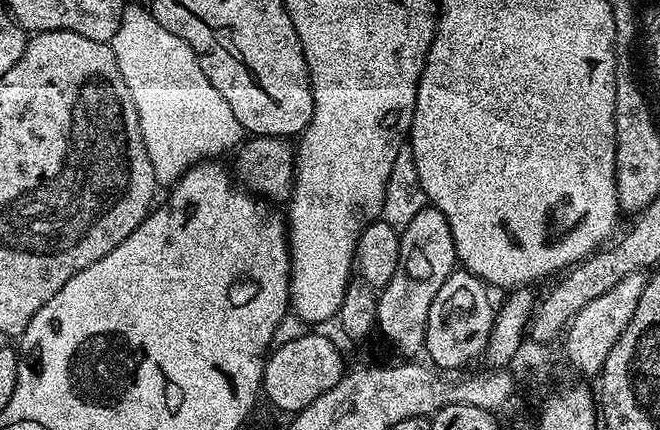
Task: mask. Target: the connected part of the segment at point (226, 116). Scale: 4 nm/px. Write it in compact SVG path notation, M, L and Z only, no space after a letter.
M129 3L120 15L120 25L110 43L118 70L122 70L122 78L136 107L157 185L175 184L186 169L201 160L220 158L240 139L245 139L246 133L238 118L234 118L234 110L230 110L226 98L210 86L210 78L202 74L194 50L190 50L178 34L170 34L147 7L139 8Z

